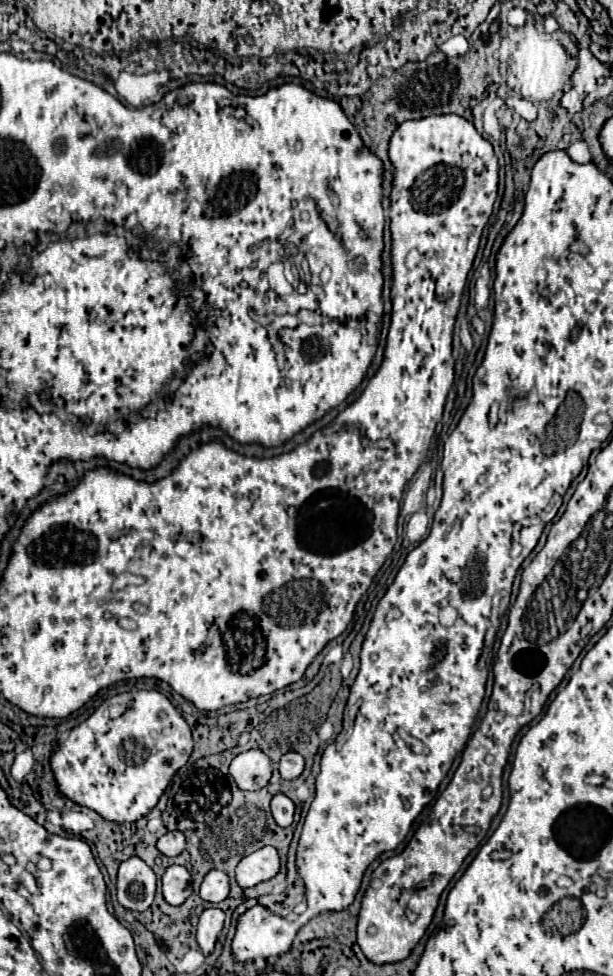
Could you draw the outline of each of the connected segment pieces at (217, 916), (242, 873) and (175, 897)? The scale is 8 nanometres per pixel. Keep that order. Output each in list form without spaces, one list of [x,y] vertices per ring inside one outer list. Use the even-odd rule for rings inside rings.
[[[208,908],[202,912],[200,922],[198,922],[196,940],[204,956],[208,956],[214,950],[222,928],[224,928],[224,912],[220,908]]]
[[[264,846],[240,860],[236,868],[236,882],[240,888],[254,888],[260,882],[274,878],[280,872],[280,858],[276,848]]]
[[[170,866],[162,876],[162,892],[164,900],[172,906],[180,906],[192,894],[190,872],[184,866]]]

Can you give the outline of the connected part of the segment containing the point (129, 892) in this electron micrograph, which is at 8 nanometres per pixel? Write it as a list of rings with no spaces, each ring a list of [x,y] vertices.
[[[128,858],[120,864],[118,870],[118,902],[126,910],[144,912],[154,902],[156,892],[156,874],[150,872],[150,866],[140,858]]]

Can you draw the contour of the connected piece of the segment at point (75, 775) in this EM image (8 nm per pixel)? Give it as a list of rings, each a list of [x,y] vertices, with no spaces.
[[[138,690],[134,694],[126,692],[104,700],[90,718],[78,724],[68,738],[60,740],[50,756],[50,770],[62,796],[70,798],[78,806],[98,812],[108,822],[134,824],[152,812],[174,774],[190,760],[192,744],[190,726],[164,694],[156,690]]]

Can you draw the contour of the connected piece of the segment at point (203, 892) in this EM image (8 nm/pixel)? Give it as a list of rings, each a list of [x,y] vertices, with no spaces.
[[[210,870],[204,876],[204,882],[200,886],[200,896],[206,902],[218,904],[222,900],[226,900],[230,894],[230,882],[228,882],[228,874],[222,870]]]

